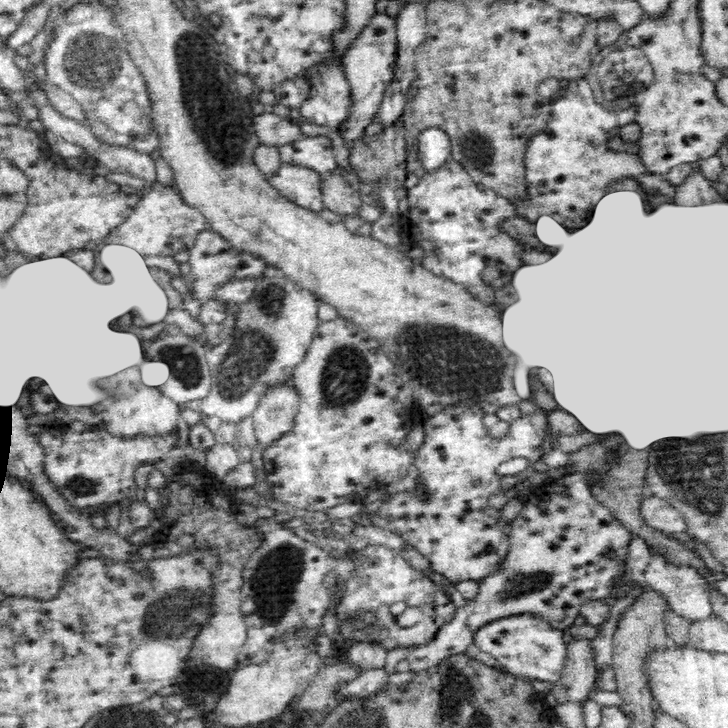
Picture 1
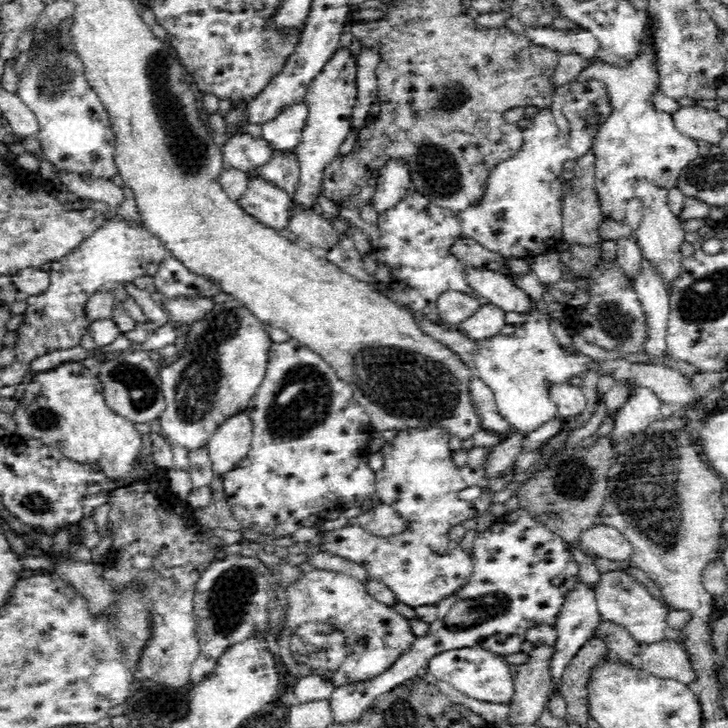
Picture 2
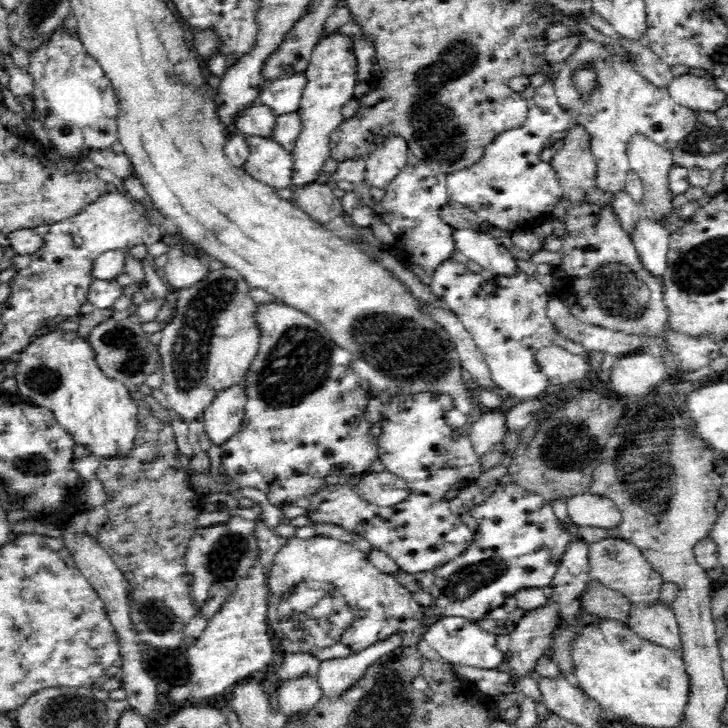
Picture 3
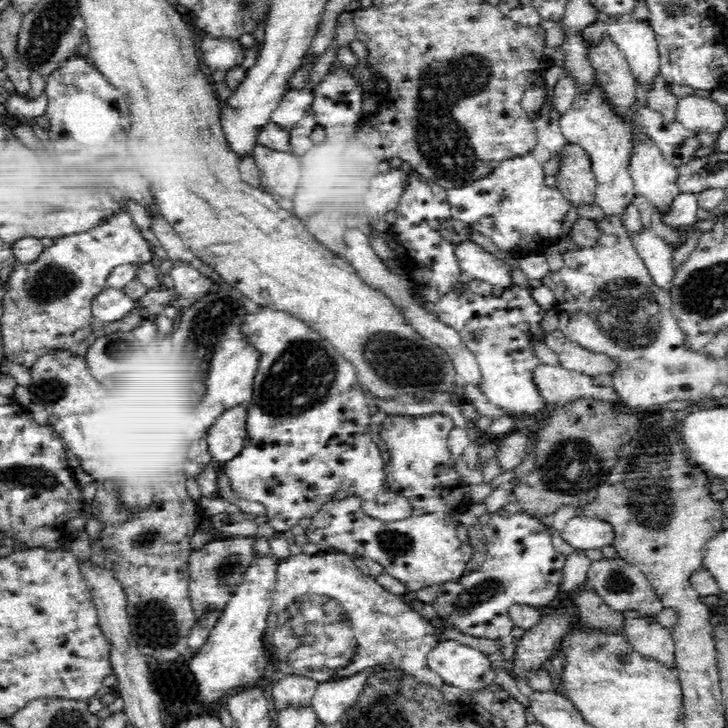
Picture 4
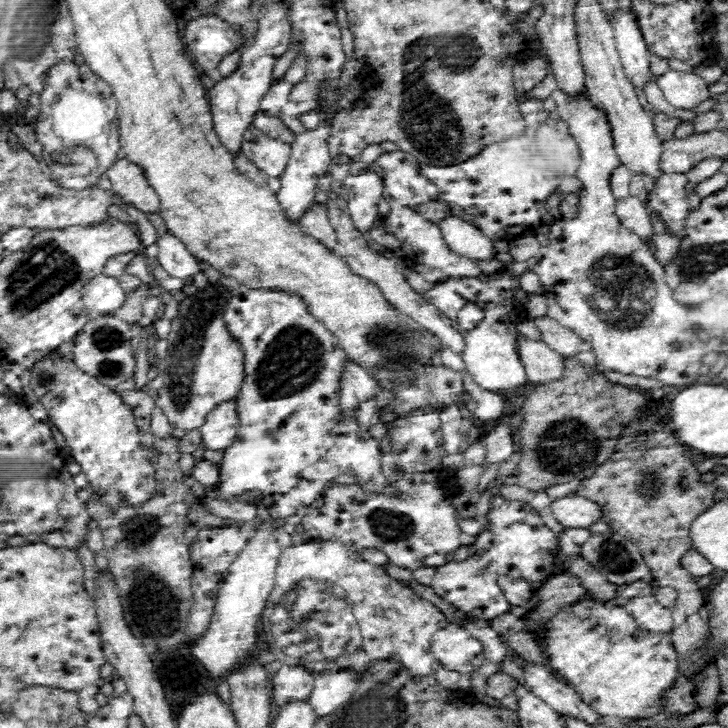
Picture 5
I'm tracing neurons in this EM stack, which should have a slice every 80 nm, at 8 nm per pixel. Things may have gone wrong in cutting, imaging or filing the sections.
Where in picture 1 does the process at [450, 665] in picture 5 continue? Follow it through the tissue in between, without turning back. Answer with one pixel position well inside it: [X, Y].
[526, 646]

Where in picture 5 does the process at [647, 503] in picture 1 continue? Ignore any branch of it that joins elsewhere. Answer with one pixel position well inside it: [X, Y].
[573, 512]

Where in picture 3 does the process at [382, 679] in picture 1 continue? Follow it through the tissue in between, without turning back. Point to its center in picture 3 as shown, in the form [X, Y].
[298, 696]

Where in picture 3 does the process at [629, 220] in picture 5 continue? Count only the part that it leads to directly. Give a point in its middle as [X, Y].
[651, 239]

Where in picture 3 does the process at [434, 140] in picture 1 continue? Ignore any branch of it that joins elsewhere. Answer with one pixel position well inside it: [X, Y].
[384, 164]

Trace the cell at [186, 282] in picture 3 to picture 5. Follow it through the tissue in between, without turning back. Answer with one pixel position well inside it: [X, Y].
[173, 255]

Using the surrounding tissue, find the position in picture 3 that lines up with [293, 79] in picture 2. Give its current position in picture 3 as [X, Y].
[296, 44]

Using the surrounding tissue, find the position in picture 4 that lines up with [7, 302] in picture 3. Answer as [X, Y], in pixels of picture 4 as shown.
[14, 312]

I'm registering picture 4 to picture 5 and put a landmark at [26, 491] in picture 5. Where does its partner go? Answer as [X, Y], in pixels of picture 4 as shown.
[29, 501]

